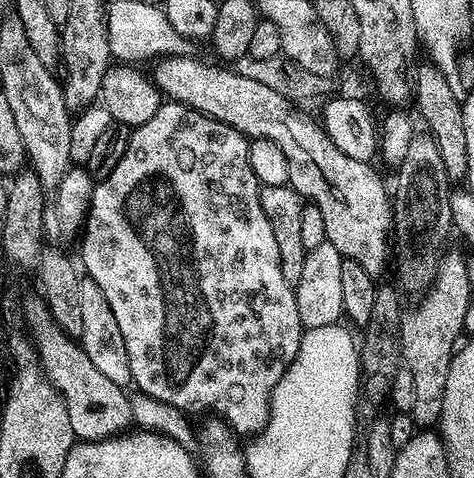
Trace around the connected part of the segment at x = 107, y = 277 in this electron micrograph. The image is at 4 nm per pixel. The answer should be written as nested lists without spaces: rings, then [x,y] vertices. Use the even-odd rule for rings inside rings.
[[[165,101],[151,121],[143,121],[143,125],[130,130],[127,153],[123,153],[119,165],[111,169],[109,176],[94,186],[89,215],[85,219],[83,238],[80,240],[81,255],[85,258],[84,274],[95,281],[99,289],[103,289],[107,305],[111,305],[111,313],[115,313],[115,321],[127,345],[127,357],[131,361],[136,390],[177,406],[182,413],[193,411],[196,407],[211,407],[215,410],[212,412],[224,419],[241,437],[251,437],[264,427],[269,417],[269,396],[295,359],[303,334],[299,309],[295,305],[295,287],[285,280],[283,269],[279,269],[279,249],[275,245],[271,221],[267,221],[261,208],[261,189],[255,169],[251,169],[249,139],[242,131],[236,131],[231,125],[217,119],[210,119],[208,115],[200,115],[195,109],[184,107],[181,103]]]

